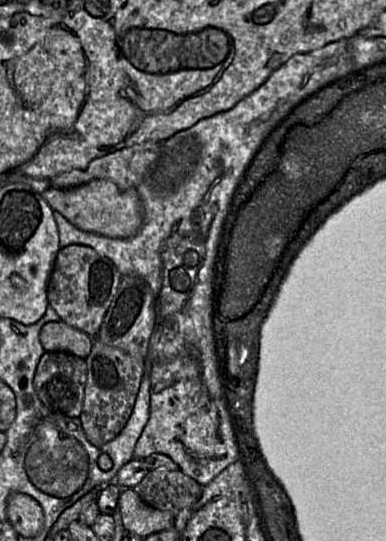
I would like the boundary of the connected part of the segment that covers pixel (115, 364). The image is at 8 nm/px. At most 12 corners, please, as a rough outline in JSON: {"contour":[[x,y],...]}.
{"contour":[[94,338],[79,418],[101,446],[127,423],[145,360]]}

